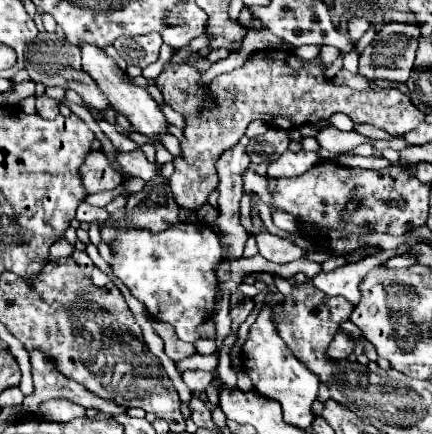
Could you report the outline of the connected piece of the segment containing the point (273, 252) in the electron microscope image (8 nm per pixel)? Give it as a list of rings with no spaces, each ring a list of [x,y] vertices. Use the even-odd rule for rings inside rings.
[[[253,231],[251,237],[255,237],[259,253],[273,263],[289,263],[295,259],[301,259],[307,255],[309,249],[301,249],[293,243],[289,243],[287,239],[281,239],[269,231]]]

